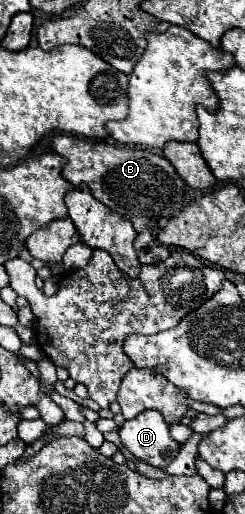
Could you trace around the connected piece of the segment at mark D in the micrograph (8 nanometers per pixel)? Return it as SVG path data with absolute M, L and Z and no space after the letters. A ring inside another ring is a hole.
M145 410L133 420L125 420L119 436L135 458L155 468L165 468L179 452L179 444L169 436L169 426L157 410Z

